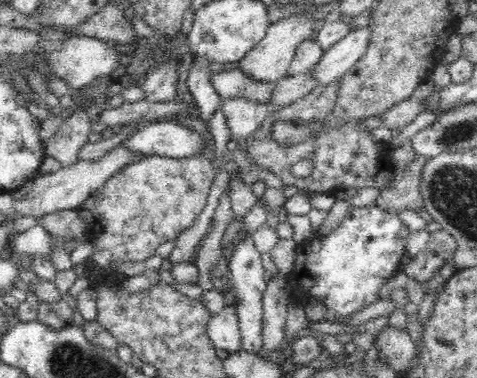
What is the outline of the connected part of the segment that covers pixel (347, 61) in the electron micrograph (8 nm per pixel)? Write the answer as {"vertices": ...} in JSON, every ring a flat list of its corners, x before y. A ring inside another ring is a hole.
{"vertices":[[369,25,355,29,349,36,330,46,322,60,313,68,318,73,320,85,327,86,333,80,341,79,365,54,371,42]]}

